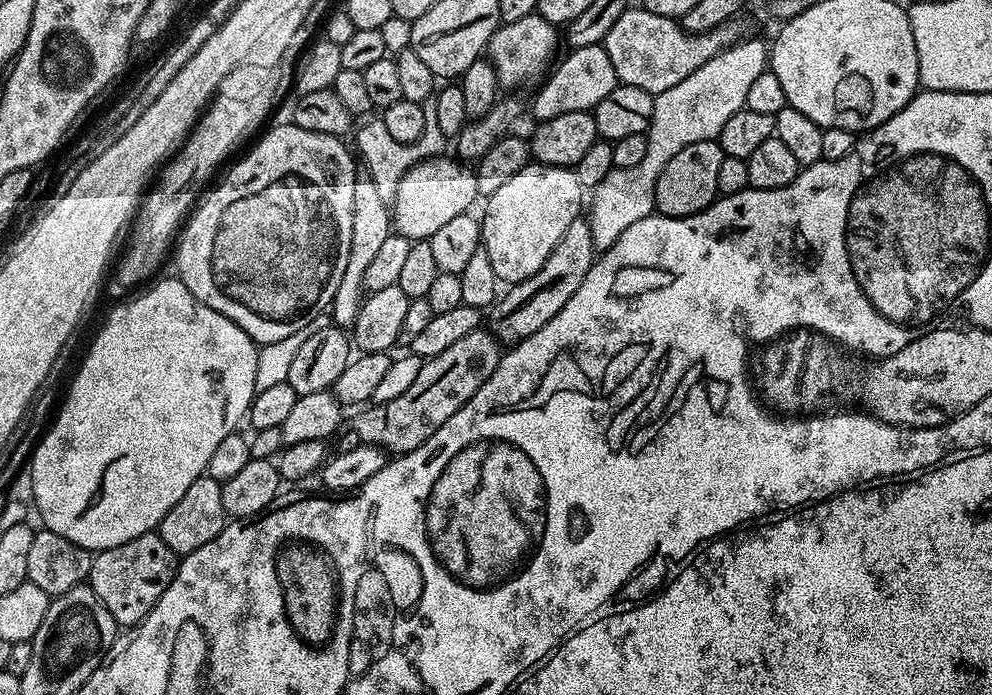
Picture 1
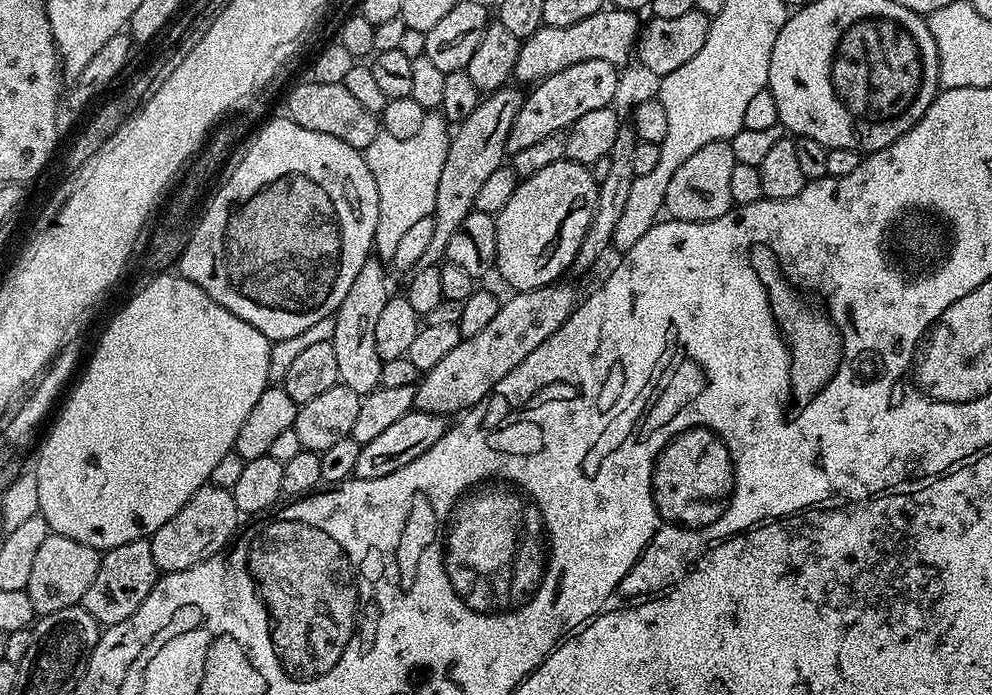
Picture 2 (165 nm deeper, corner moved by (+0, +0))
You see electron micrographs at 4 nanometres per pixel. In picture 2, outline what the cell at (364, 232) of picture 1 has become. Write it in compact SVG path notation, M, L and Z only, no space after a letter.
M369 258L358 270L350 290L346 290L346 298L336 307L332 345L338 361L340 383L350 386L362 398L380 387L380 375L384 361L380 359L374 346L374 329L378 326L378 317L382 314L382 306L386 306L390 289L384 285L385 265L379 259Z

